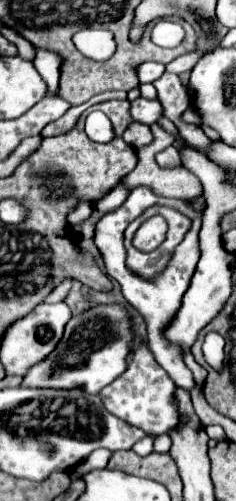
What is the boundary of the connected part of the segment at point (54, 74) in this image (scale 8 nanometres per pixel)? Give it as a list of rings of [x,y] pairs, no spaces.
[[[36,48],[36,60],[34,60],[34,68],[38,70],[38,74],[44,78],[46,86],[48,86],[48,94],[56,94],[58,90],[58,78],[60,78],[60,66],[62,66],[62,58],[50,50],[38,50]]]

